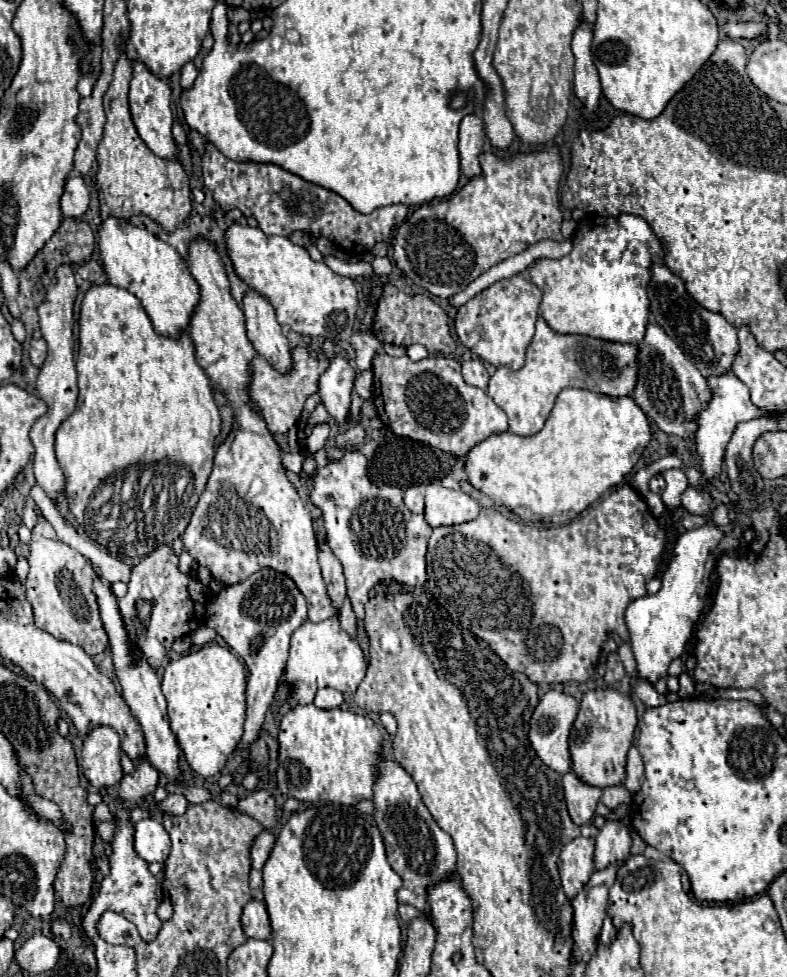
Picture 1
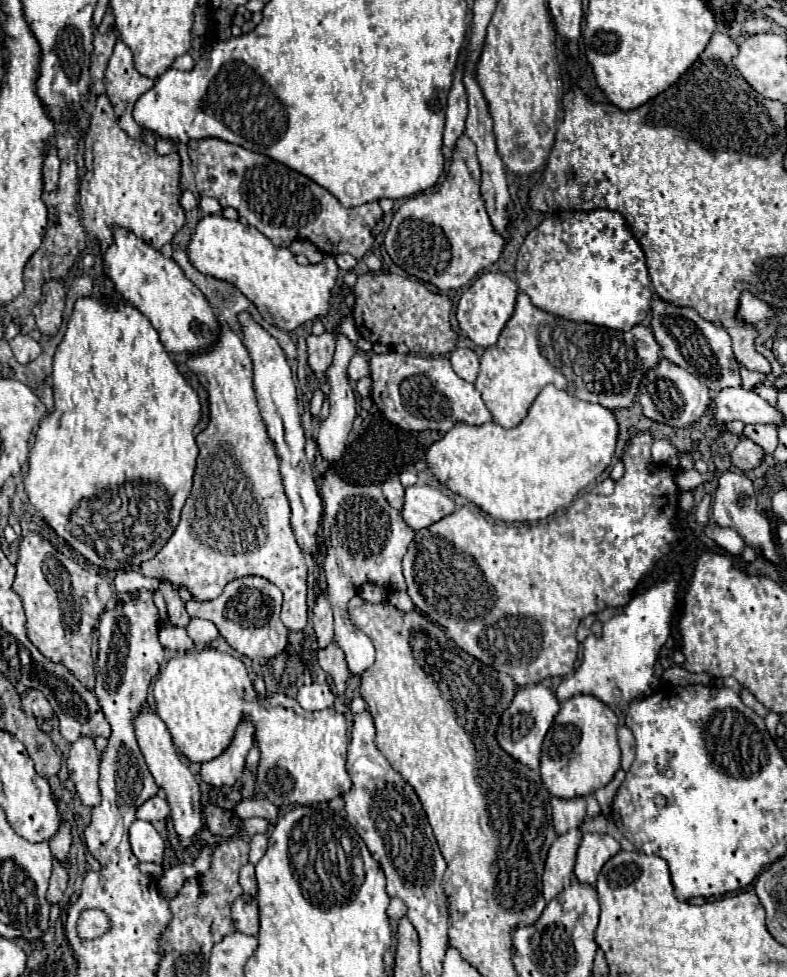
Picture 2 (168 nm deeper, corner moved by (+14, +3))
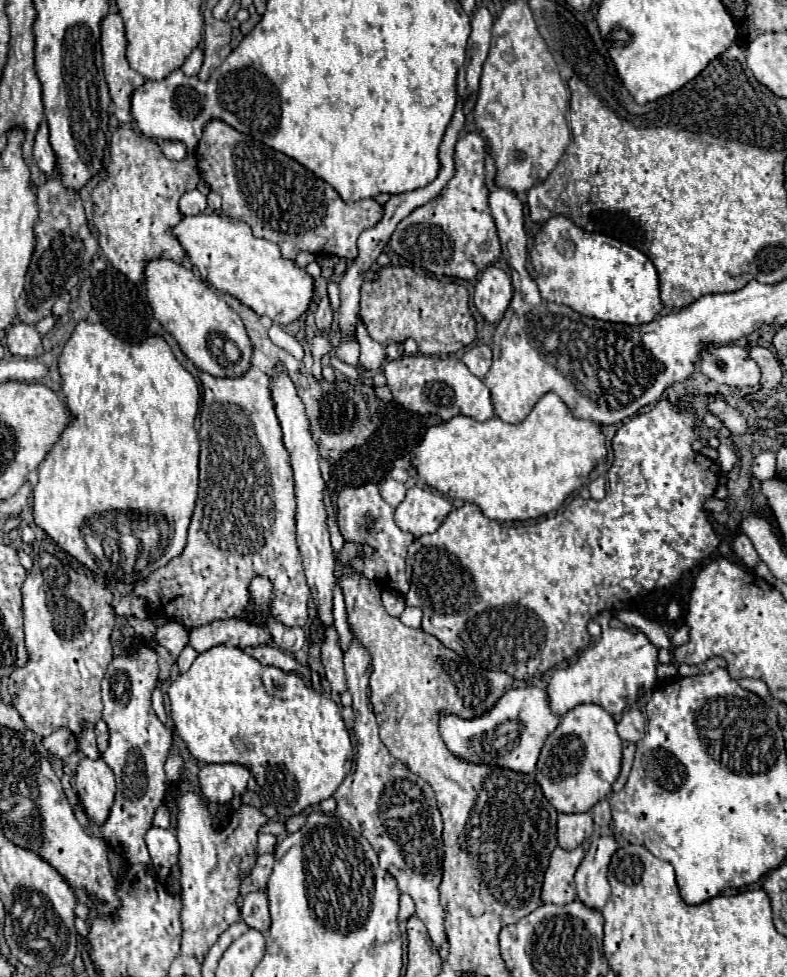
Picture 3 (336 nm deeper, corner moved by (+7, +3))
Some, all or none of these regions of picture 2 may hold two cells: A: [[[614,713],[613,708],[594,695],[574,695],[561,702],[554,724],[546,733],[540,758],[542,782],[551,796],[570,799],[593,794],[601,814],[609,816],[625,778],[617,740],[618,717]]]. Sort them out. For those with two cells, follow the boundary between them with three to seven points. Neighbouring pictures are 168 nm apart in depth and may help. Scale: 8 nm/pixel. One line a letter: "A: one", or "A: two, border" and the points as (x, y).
A: two, border (620, 767), (606, 784), (592, 793)

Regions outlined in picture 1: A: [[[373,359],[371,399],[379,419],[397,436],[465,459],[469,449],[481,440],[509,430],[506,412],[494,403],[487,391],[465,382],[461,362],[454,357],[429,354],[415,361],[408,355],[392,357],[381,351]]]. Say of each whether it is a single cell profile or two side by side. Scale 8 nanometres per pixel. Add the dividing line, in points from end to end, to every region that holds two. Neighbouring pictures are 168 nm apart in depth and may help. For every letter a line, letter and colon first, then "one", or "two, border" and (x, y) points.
A: one

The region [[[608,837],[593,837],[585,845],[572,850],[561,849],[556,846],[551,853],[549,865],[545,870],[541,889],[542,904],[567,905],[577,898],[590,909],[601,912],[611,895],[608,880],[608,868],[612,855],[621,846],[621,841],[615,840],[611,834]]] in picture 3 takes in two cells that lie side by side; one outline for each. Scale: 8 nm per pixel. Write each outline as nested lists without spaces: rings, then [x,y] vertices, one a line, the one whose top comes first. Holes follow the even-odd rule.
[[[611,834],[608,837],[593,837],[587,843],[584,859],[574,875],[576,898],[590,909],[601,912],[611,895],[608,868],[612,855],[621,846]]]
[[[585,845],[572,850],[556,846],[545,870],[541,889],[542,904],[567,905],[576,899],[575,872],[584,859]]]

